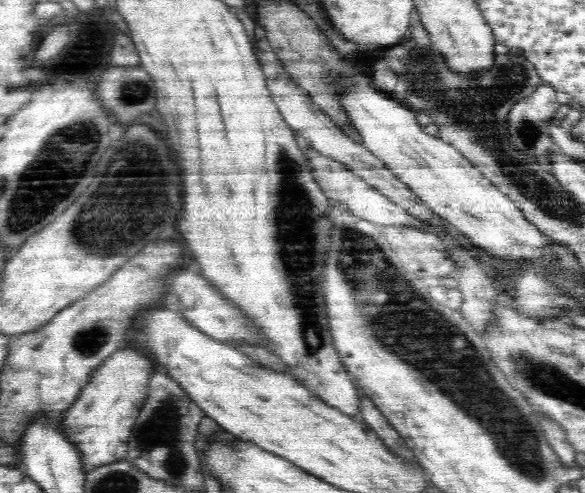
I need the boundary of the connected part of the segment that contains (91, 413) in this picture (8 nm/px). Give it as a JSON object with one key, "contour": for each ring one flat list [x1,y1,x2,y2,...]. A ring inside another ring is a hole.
{"contour":[[136,347,116,350,96,367,90,383,84,385,72,407,64,413,62,429,83,456,83,472,90,473,100,465,127,459,128,439,147,397,148,382,154,365]]}

